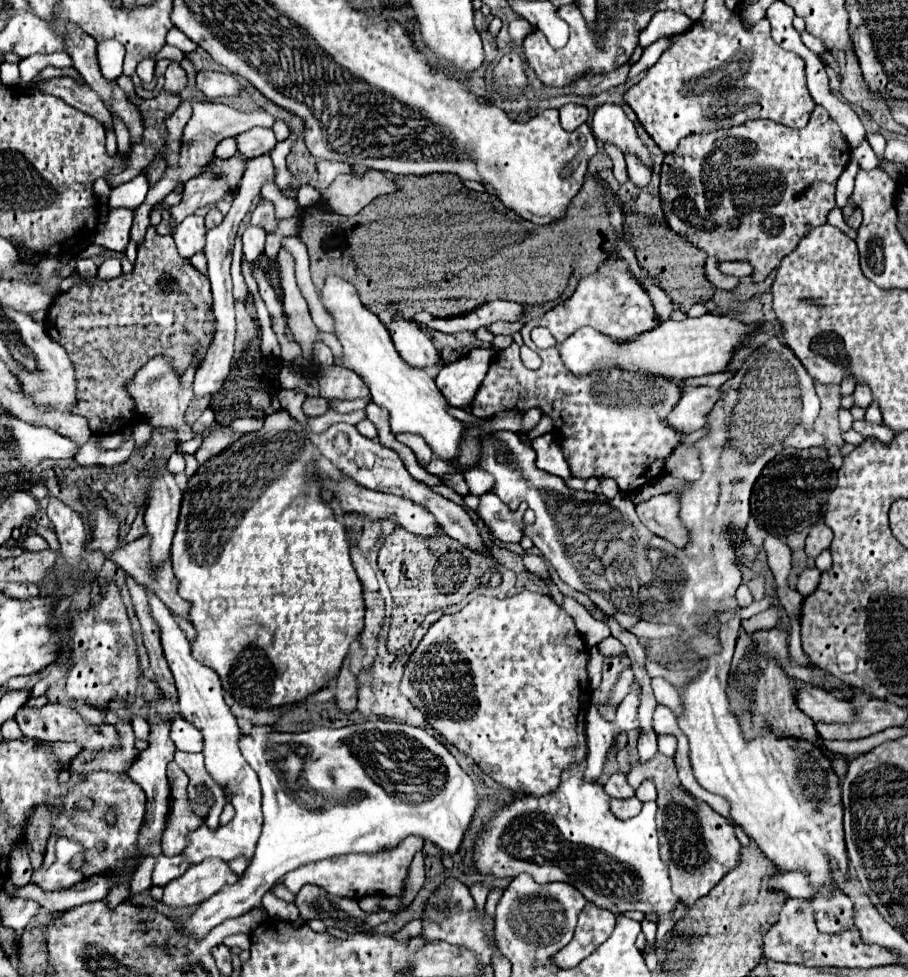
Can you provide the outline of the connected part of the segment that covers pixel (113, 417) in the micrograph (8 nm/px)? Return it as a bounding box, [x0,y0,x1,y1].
[47,226,215,436]

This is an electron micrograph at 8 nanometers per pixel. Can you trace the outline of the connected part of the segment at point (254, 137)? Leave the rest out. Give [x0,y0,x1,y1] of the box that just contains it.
[237,128,277,158]

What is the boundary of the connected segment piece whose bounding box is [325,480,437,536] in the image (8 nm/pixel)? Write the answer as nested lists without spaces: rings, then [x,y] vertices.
[[[343,480],[339,484],[335,482],[327,482],[325,484],[327,488],[331,488],[331,492],[339,498],[341,502],[341,508],[345,512],[363,512],[367,514],[369,518],[393,518],[397,520],[397,524],[401,524],[405,530],[413,532],[413,534],[419,534],[419,536],[433,536],[437,532],[437,524],[435,524],[435,518],[431,516],[431,512],[427,512],[425,508],[421,508],[419,504],[407,500],[407,498],[401,498],[401,496],[391,496],[391,494],[383,494],[383,492],[375,492],[375,490],[367,490],[359,484],[355,484],[353,480]]]

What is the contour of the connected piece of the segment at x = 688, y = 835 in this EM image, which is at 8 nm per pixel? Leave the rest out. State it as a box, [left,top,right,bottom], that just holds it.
[627,754,741,906]

